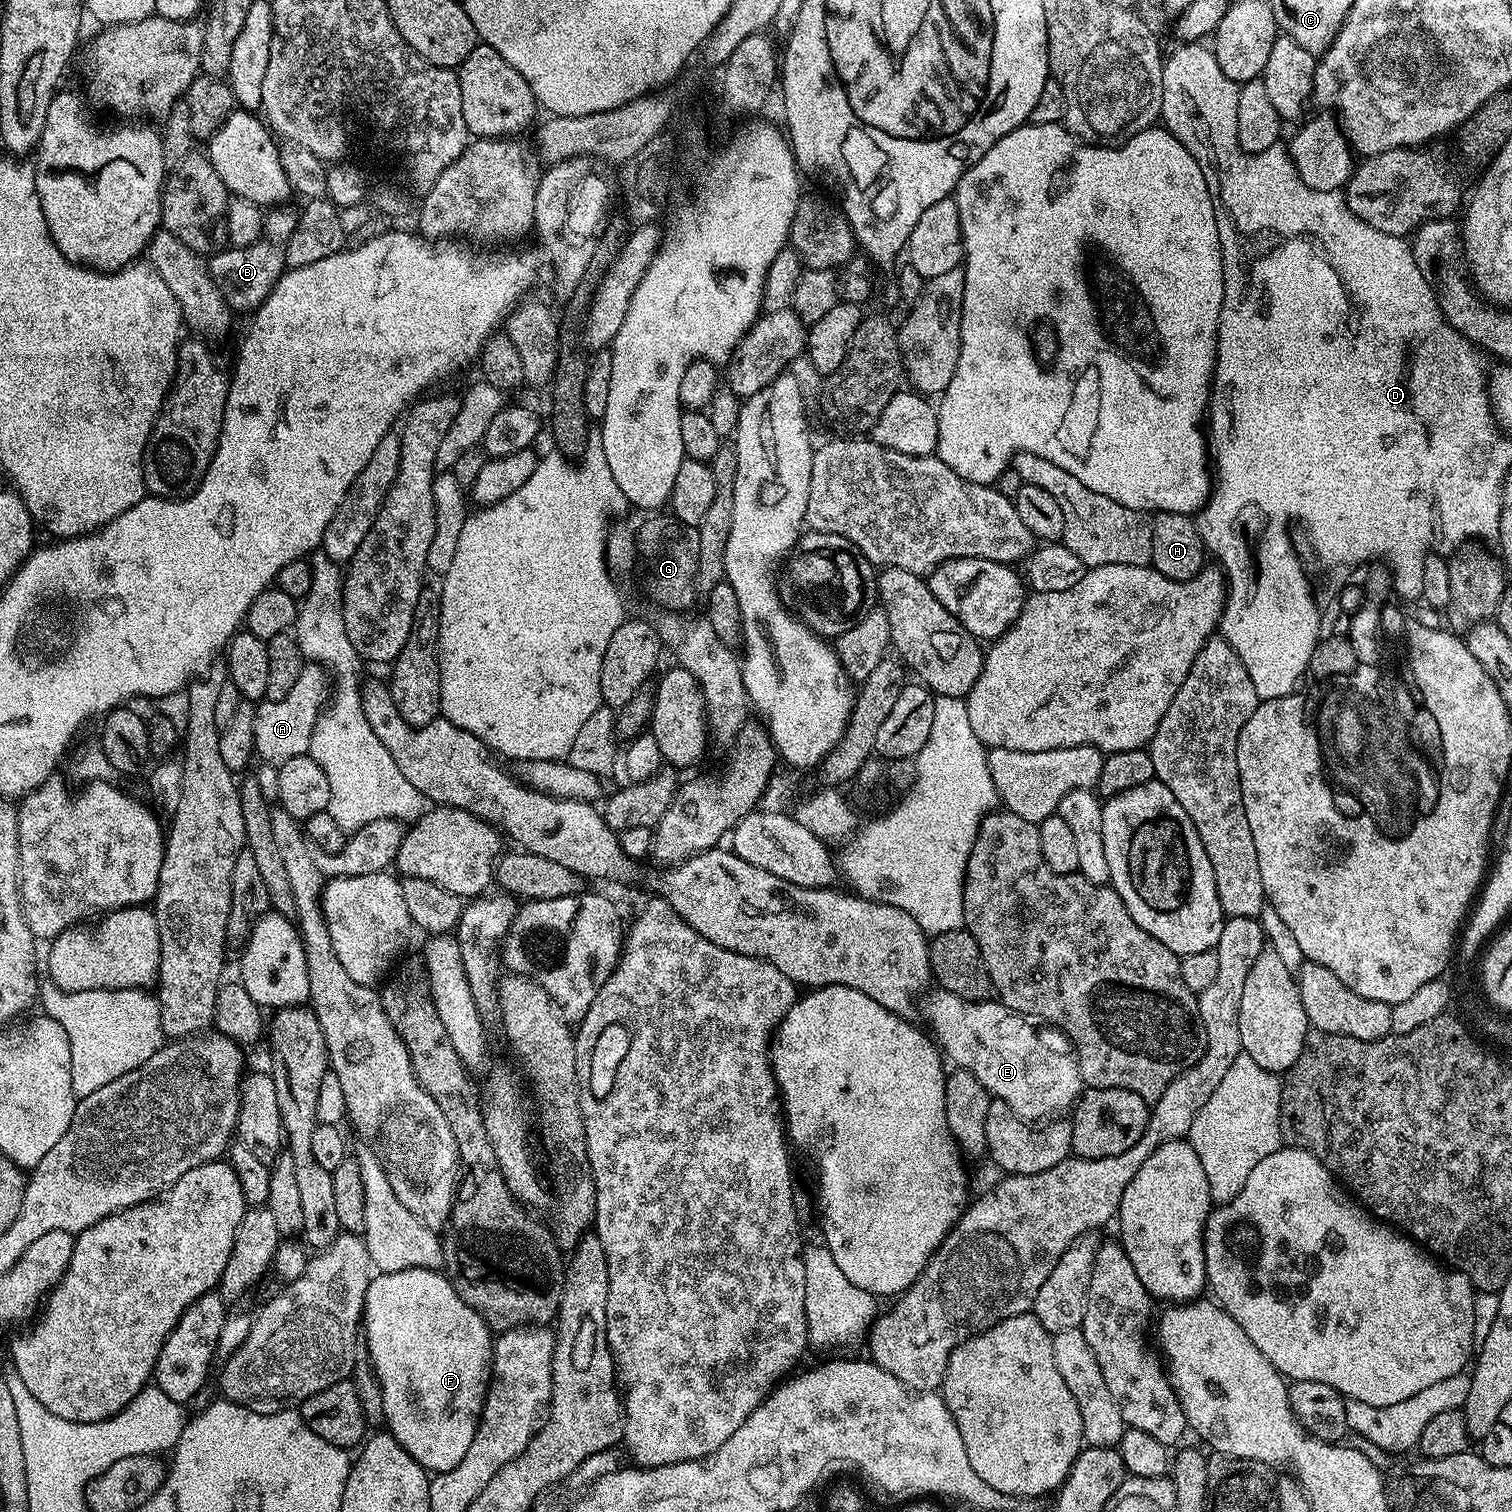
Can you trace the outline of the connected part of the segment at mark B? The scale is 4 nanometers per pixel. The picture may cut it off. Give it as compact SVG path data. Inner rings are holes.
M273 207L265 215L264 230L250 246L229 247L211 257L210 268L214 273L215 281L223 289L224 299L229 307L237 313L239 311L251 313L259 308L286 271L286 242L290 242L290 234L294 234L298 215L295 207L293 209L288 207Z

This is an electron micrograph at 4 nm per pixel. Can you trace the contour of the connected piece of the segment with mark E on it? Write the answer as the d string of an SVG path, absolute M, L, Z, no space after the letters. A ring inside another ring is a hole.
M935 991L927 993L928 1001L924 1004L924 1016L932 1027L935 1043L955 1067L970 1070L992 1099L1006 1102L1014 1114L1029 1122L1037 1122L1043 1116L1059 1117L1080 1099L1079 1064L1071 1055L1063 1056L1047 1048L1019 1012L1011 1012L992 998L969 1002L958 998L958 994Z

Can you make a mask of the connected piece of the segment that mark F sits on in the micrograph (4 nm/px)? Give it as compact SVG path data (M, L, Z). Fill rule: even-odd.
M407 1268L401 1272L380 1272L370 1282L364 1299L364 1315L362 1329L369 1344L369 1358L372 1360L373 1370L381 1386L382 1402L384 1403L384 1421L387 1431L407 1450L410 1455L429 1473L449 1472L466 1458L466 1450L470 1450L470 1442L476 1437L476 1427L480 1425L480 1412L484 1408L484 1398L488 1394L490 1373L492 1370L492 1349L494 1336L488 1323L483 1320L452 1288L452 1281L443 1271L433 1268Z

